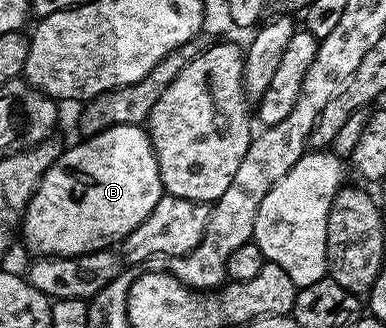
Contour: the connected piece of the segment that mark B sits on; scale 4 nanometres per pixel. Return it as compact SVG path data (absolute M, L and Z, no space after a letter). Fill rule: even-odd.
M119 125L118 127L110 127L93 137L81 140L79 143L81 145L72 145L69 149L67 146L61 152L59 159L44 172L38 187L34 191L34 195L30 199L30 203L24 208L22 237L24 233L24 241L28 244L28 249L32 252L32 255L41 257L81 257L83 253L93 253L99 249L115 246L115 241L116 244L123 242L124 237L130 231L134 231L134 227L138 227L138 223L145 221L150 215L150 211L154 211L154 206L158 204L158 199L165 196L162 175L158 171L158 159L156 158L152 141L148 138L147 128L139 125Z

